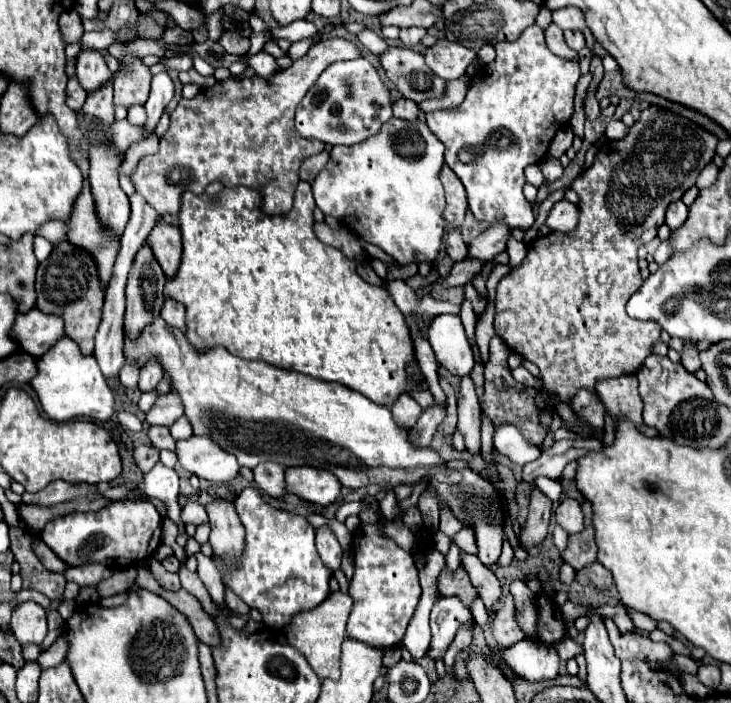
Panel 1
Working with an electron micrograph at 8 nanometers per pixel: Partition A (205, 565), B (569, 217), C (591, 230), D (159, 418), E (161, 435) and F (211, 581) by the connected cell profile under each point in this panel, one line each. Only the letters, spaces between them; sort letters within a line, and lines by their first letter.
A F
B
C
D
E

